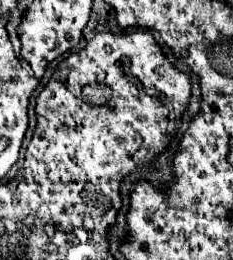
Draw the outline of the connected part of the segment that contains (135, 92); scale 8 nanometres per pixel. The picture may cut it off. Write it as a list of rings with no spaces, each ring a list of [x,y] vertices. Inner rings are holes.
[[[137,31],[127,35],[97,33],[85,45],[85,49],[71,53],[63,63],[59,63],[47,87],[39,93],[35,105],[37,127],[25,151],[25,163],[23,169],[19,171],[21,181],[17,191],[23,201],[33,201],[33,205],[41,203],[49,205],[55,229],[63,229],[66,234],[74,235],[76,223],[81,223],[83,217],[91,217],[95,223],[93,233],[103,237],[107,225],[115,221],[115,215],[121,207],[119,199],[121,177],[131,173],[139,163],[151,161],[153,155],[161,153],[169,145],[171,133],[167,133],[165,129],[167,109],[161,105],[159,95],[164,93],[167,99],[171,99],[174,110],[180,110],[180,114],[183,114],[190,100],[191,83],[185,73],[175,71],[175,67],[167,63],[159,47],[151,45],[157,43],[149,31]]]

